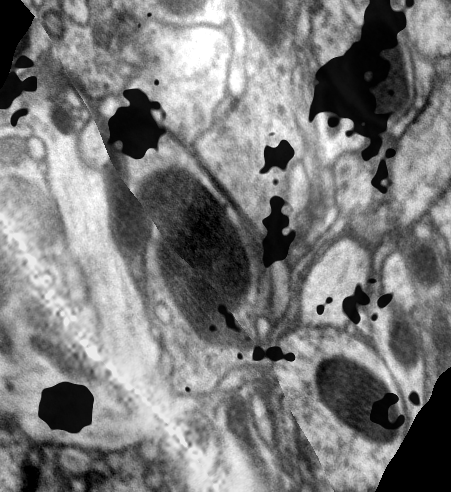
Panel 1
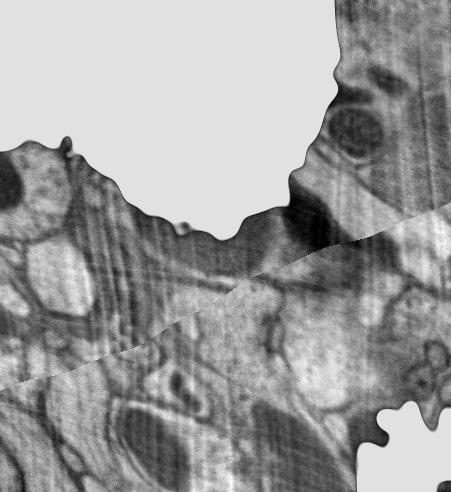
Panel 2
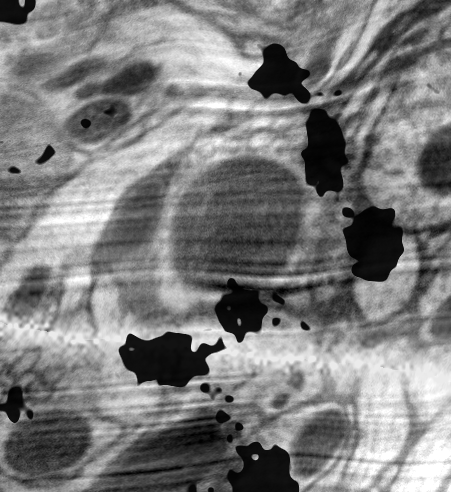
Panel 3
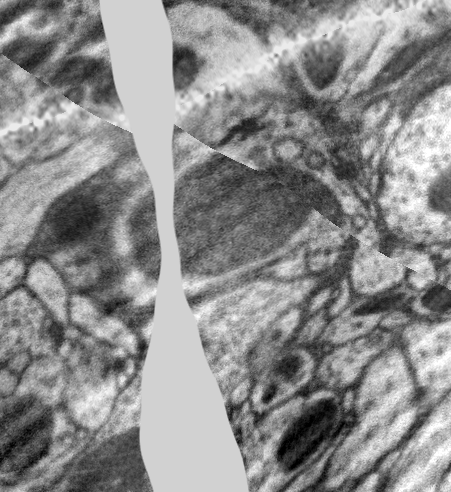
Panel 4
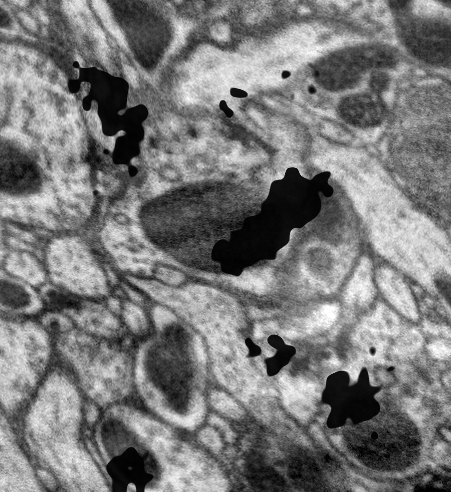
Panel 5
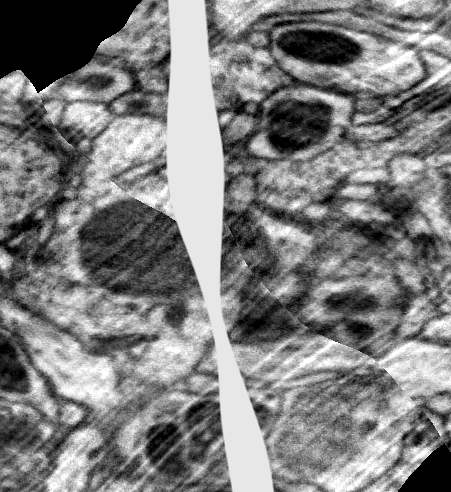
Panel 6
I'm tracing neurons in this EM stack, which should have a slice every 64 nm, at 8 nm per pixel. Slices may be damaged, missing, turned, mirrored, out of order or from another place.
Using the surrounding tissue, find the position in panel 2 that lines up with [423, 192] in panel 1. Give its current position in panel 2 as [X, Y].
[35, 368]

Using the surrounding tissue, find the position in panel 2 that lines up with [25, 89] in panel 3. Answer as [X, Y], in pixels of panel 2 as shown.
[421, 89]

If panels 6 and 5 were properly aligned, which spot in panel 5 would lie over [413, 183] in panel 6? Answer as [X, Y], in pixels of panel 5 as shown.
[309, 399]

